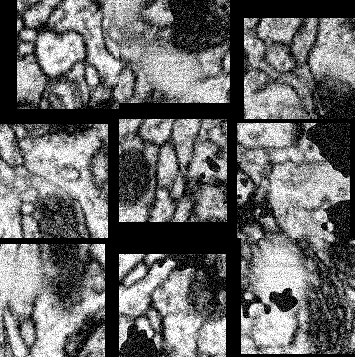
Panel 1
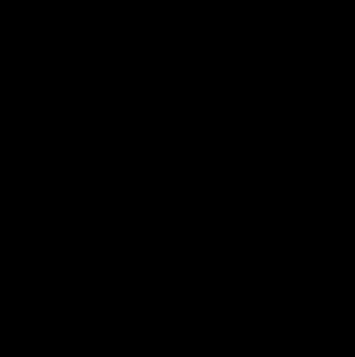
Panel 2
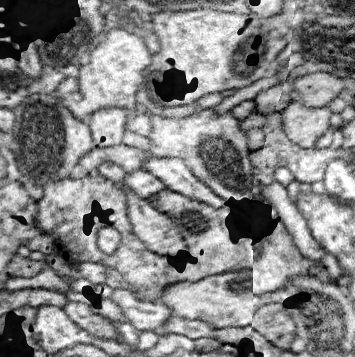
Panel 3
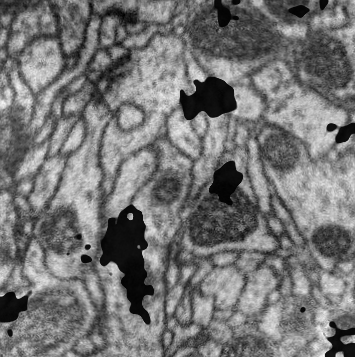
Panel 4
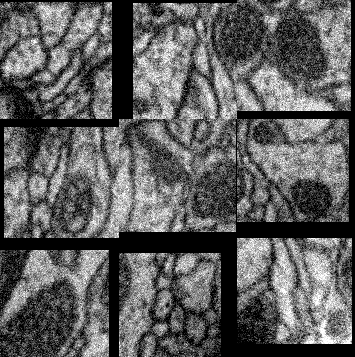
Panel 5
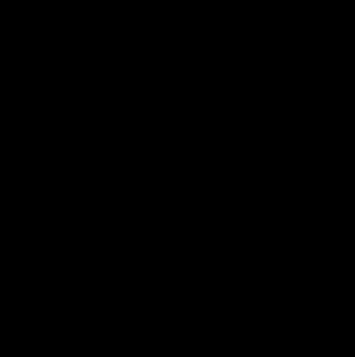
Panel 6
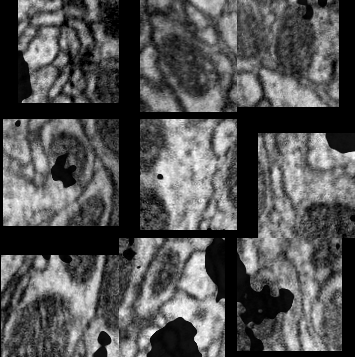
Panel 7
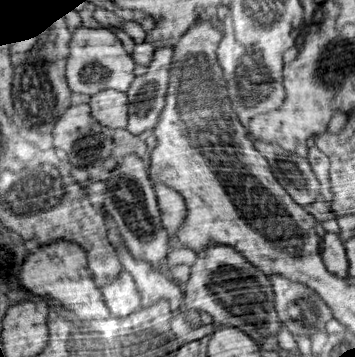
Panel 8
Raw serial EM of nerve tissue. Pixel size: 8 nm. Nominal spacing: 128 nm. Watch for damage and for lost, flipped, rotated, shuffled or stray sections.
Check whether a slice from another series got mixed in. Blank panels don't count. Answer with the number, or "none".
none

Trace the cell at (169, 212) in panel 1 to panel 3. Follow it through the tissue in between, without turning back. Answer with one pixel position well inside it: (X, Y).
(176, 173)

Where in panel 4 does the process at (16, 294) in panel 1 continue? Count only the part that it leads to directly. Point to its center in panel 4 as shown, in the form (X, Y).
(47, 179)

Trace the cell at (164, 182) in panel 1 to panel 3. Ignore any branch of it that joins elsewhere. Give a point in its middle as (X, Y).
(144, 184)

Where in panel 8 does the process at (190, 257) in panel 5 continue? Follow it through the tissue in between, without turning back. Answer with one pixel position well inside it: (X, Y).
(145, 93)

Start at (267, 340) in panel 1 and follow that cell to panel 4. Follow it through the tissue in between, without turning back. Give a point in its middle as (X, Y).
(261, 282)

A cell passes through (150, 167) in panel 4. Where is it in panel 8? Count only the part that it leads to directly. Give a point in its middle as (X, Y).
(264, 9)

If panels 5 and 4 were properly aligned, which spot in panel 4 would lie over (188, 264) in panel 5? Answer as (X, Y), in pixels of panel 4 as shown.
(211, 260)

